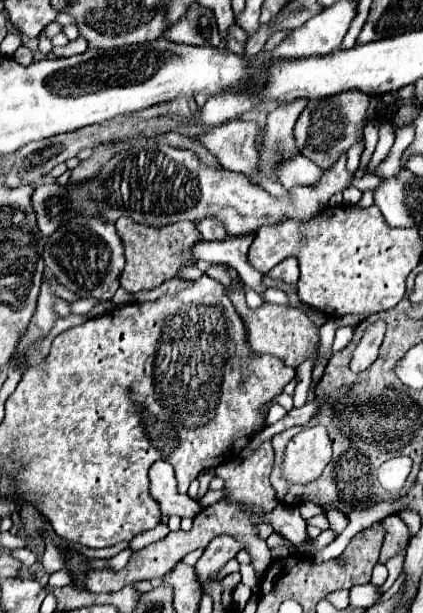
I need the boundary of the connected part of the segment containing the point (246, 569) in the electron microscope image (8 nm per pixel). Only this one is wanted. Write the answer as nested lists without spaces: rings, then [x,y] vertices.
[[[240,564],[240,574],[242,574],[242,584],[246,584],[254,592],[258,592],[258,584],[254,580],[254,568],[250,564]]]

